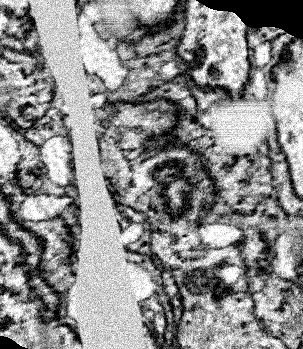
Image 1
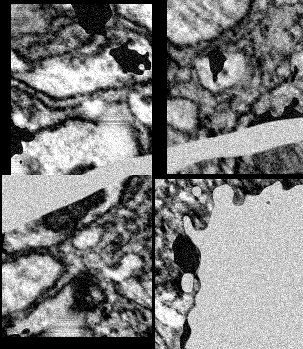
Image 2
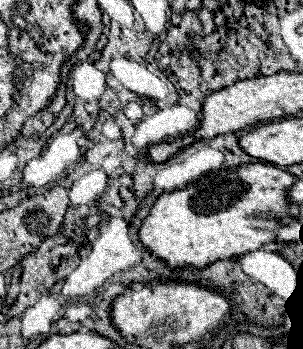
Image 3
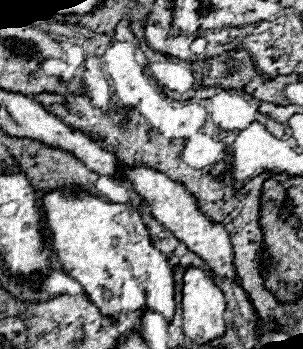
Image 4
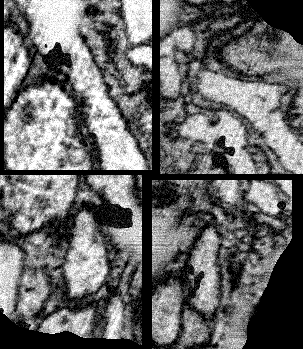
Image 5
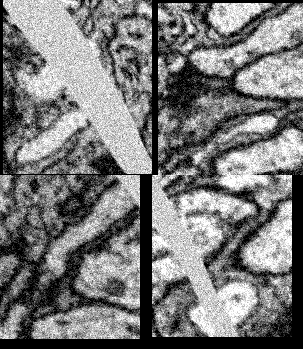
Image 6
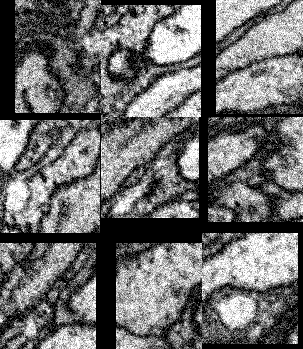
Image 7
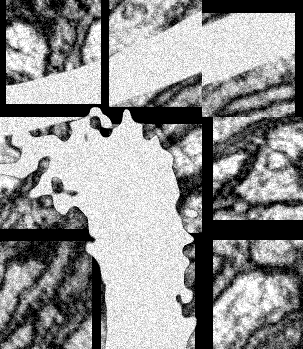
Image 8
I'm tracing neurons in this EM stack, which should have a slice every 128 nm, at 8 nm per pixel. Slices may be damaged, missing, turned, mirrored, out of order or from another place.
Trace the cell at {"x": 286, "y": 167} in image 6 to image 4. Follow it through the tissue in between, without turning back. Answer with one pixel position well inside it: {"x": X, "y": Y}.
{"x": 202, "y": 303}

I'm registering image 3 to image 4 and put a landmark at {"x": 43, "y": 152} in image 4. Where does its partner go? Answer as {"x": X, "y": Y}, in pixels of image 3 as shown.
{"x": 81, "y": 272}

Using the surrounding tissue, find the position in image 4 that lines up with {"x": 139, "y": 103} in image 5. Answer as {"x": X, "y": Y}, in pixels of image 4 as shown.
{"x": 136, "y": 132}

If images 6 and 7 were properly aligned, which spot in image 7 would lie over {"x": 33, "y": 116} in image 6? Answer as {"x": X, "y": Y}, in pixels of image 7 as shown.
{"x": 67, "y": 98}

